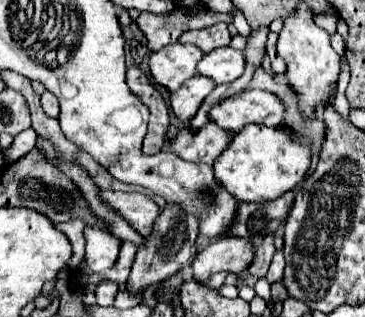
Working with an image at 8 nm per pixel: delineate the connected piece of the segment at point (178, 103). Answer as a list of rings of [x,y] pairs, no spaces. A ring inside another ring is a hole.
[[[196,76],[190,78],[188,82],[184,82],[184,86],[176,92],[172,92],[170,96],[170,106],[174,110],[174,114],[180,120],[188,120],[196,114],[196,110],[200,108],[202,100],[216,88],[212,78],[204,78],[204,76]]]

